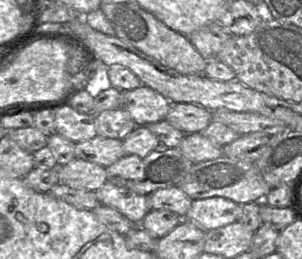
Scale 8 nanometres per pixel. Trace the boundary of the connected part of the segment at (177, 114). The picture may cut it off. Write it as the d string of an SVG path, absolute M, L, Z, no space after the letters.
M173 103L165 120L183 133L193 134L202 132L213 121L213 114L196 104Z

